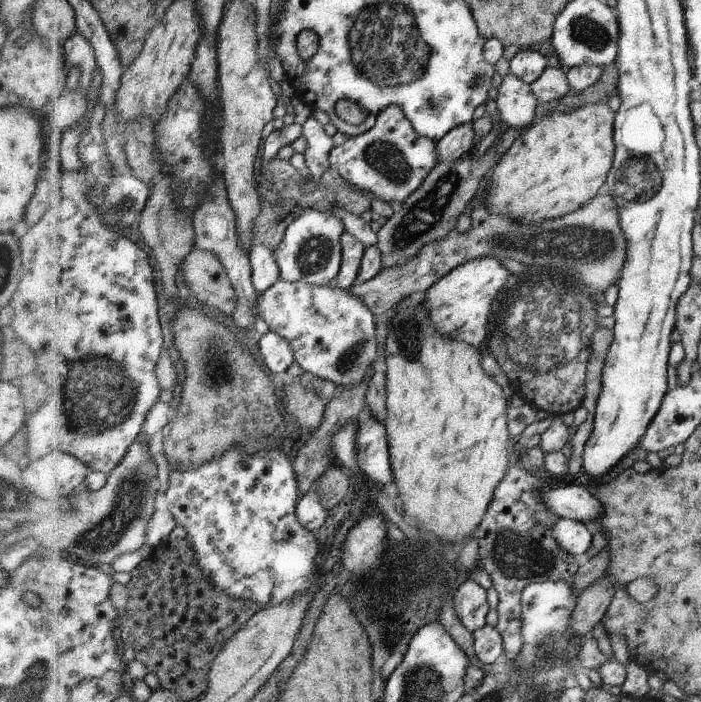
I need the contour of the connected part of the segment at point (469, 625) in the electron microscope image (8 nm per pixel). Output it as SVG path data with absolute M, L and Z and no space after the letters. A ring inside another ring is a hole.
M472 579L464 581L456 590L453 605L460 622L472 633L486 625L489 606L486 589Z

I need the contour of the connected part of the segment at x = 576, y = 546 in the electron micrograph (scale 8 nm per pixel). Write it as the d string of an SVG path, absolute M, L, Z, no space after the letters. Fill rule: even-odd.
M559 518L554 526L554 538L571 555L581 559L590 548L593 532L585 523Z

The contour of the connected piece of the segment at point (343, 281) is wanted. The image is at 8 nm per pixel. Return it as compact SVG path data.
M344 233L341 237L341 246L343 248L343 262L341 272L336 279L336 286L341 289L348 289L356 283L357 274L361 265L365 246L350 233Z

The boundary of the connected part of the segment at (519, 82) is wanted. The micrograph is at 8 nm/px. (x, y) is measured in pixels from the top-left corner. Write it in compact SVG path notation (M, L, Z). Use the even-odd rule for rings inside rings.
M510 72L504 76L493 98L497 102L501 120L508 127L522 130L536 120L536 107L539 102L532 86L515 74Z

